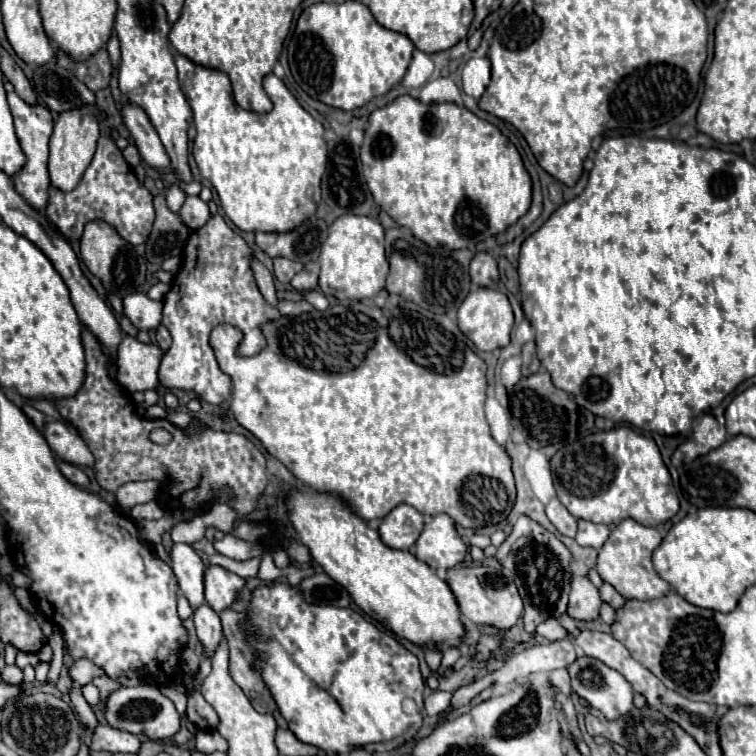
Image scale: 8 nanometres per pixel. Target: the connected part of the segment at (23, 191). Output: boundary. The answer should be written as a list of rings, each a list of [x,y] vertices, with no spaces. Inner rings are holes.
[[[7,93],[7,103],[15,121],[15,133],[19,139],[19,145],[25,153],[25,165],[23,169],[19,169],[11,181],[15,191],[27,201],[27,205],[31,205],[35,211],[45,213],[47,207],[47,199],[49,199],[49,173],[47,173],[47,155],[49,155],[49,137],[53,133],[53,119],[51,113],[43,107],[43,105],[25,105],[25,101],[21,101],[21,97],[17,97],[17,93]]]

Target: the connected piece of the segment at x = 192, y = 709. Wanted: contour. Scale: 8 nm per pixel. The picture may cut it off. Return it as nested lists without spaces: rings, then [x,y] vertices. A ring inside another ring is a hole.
[[[199,691],[189,695],[187,715],[189,715],[189,719],[191,719],[199,729],[215,729],[217,723],[219,723],[219,717],[217,717],[215,709],[203,699],[203,695],[201,695]]]

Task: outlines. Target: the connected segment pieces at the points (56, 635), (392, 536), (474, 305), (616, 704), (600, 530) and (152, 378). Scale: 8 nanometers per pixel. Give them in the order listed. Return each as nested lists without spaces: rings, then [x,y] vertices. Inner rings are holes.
[[[57,627],[53,629],[53,633],[49,637],[49,645],[53,649],[53,659],[51,659],[51,669],[49,669],[49,681],[57,683],[59,671],[61,671],[61,665],[63,665],[63,635],[61,635],[61,631]]]
[[[411,505],[395,507],[381,523],[379,533],[391,549],[411,549],[423,531],[423,515]]]
[[[479,287],[475,291],[469,291],[469,295],[463,299],[463,303],[457,309],[457,325],[467,335],[479,351],[495,351],[499,347],[509,345],[509,335],[513,327],[513,309],[505,293]]]
[[[581,655],[569,665],[569,675],[571,675],[573,691],[579,697],[587,699],[591,703],[591,707],[599,709],[607,719],[617,719],[625,713],[629,713],[629,709],[633,707],[633,689],[631,689],[631,685],[625,681],[625,677],[621,673],[607,667],[603,661]]]
[[[579,519],[579,529],[577,529],[577,537],[575,537],[575,541],[579,545],[601,549],[601,545],[607,541],[607,537],[609,537],[607,525],[597,525],[597,523]]]
[[[125,335],[117,347],[115,365],[117,365],[117,383],[123,385],[129,393],[159,389],[157,369],[161,363],[163,351],[157,345],[145,345],[131,335]]]

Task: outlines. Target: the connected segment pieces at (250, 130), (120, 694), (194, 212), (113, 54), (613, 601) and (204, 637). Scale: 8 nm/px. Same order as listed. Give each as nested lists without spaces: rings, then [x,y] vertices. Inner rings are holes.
[[[175,53],[175,63],[181,89],[195,115],[195,163],[201,175],[217,189],[227,217],[241,231],[277,233],[289,231],[311,217],[321,199],[319,181],[327,167],[323,125],[299,105],[273,73],[263,79],[273,109],[269,113],[255,113],[235,103],[227,73],[197,65],[181,53]]]
[[[139,685],[139,687],[121,687],[107,699],[107,711],[105,711],[107,725],[115,729],[129,731],[133,735],[143,735],[147,739],[167,739],[173,737],[181,727],[181,717],[169,697],[165,697],[157,687],[151,685]]]
[[[189,195],[185,197],[185,201],[179,209],[179,215],[191,229],[199,229],[211,219],[207,203],[203,203],[199,197],[189,197]]]
[[[113,35],[107,43],[107,53],[109,53],[109,59],[111,59],[111,65],[113,69],[117,69],[119,61],[121,61],[121,55],[119,55],[119,39]]]
[[[603,583],[603,585],[599,587],[599,595],[601,595],[601,599],[607,601],[613,609],[619,609],[621,605],[625,605],[625,599],[623,599],[609,583]]]
[[[201,605],[201,609],[195,611],[193,621],[197,639],[203,645],[203,657],[213,657],[219,641],[223,639],[219,615],[213,609],[209,609],[209,605]]]

